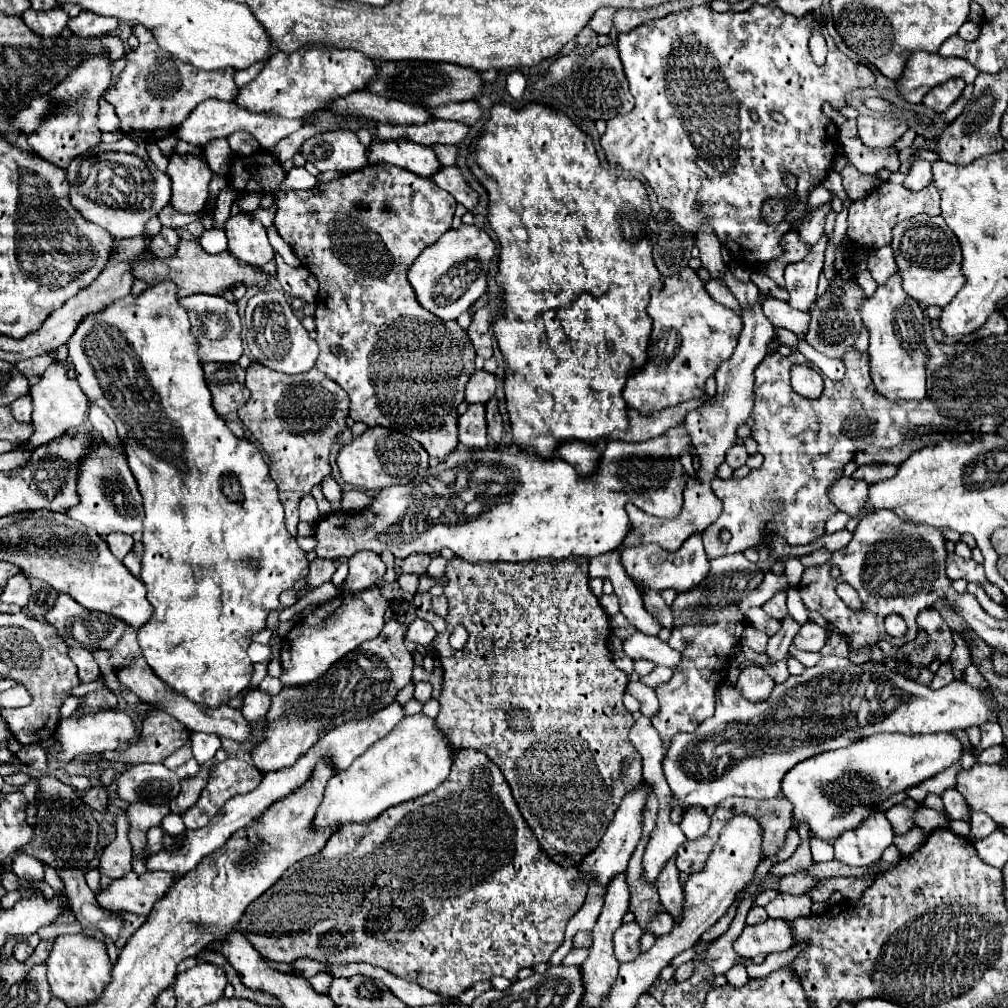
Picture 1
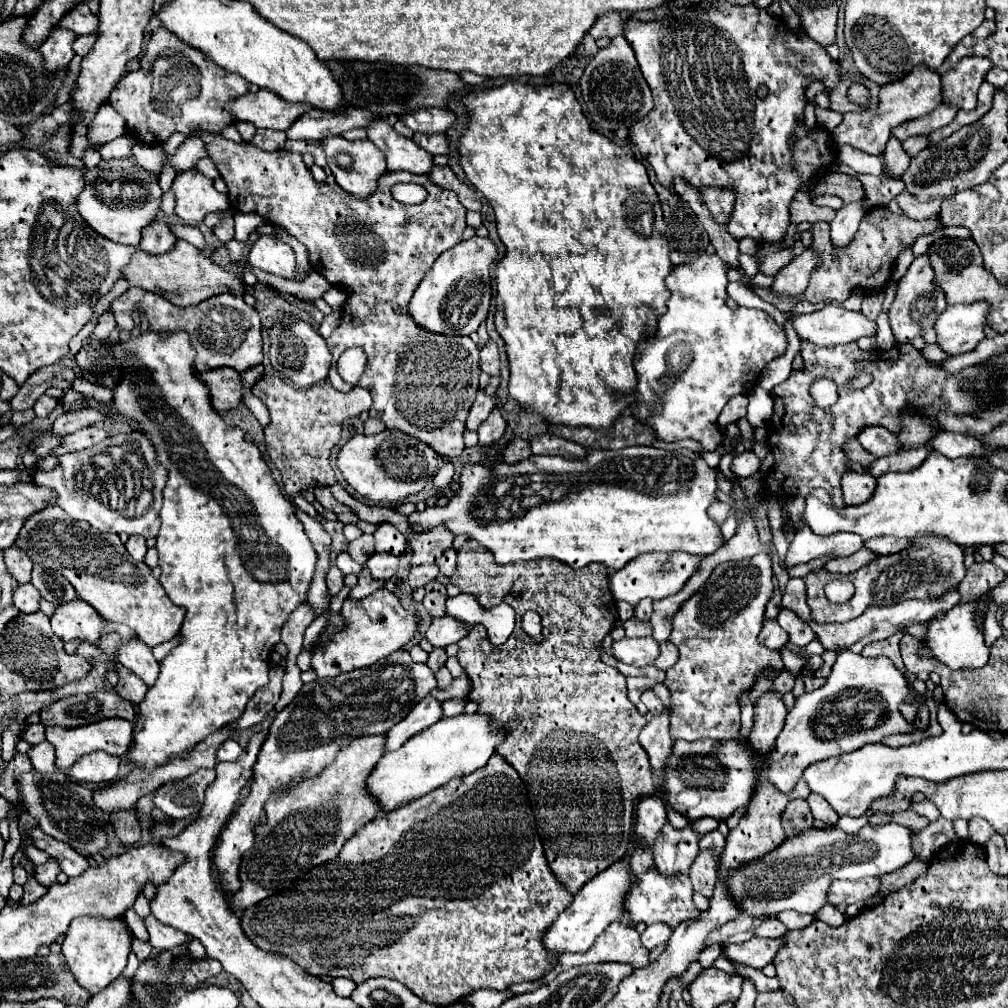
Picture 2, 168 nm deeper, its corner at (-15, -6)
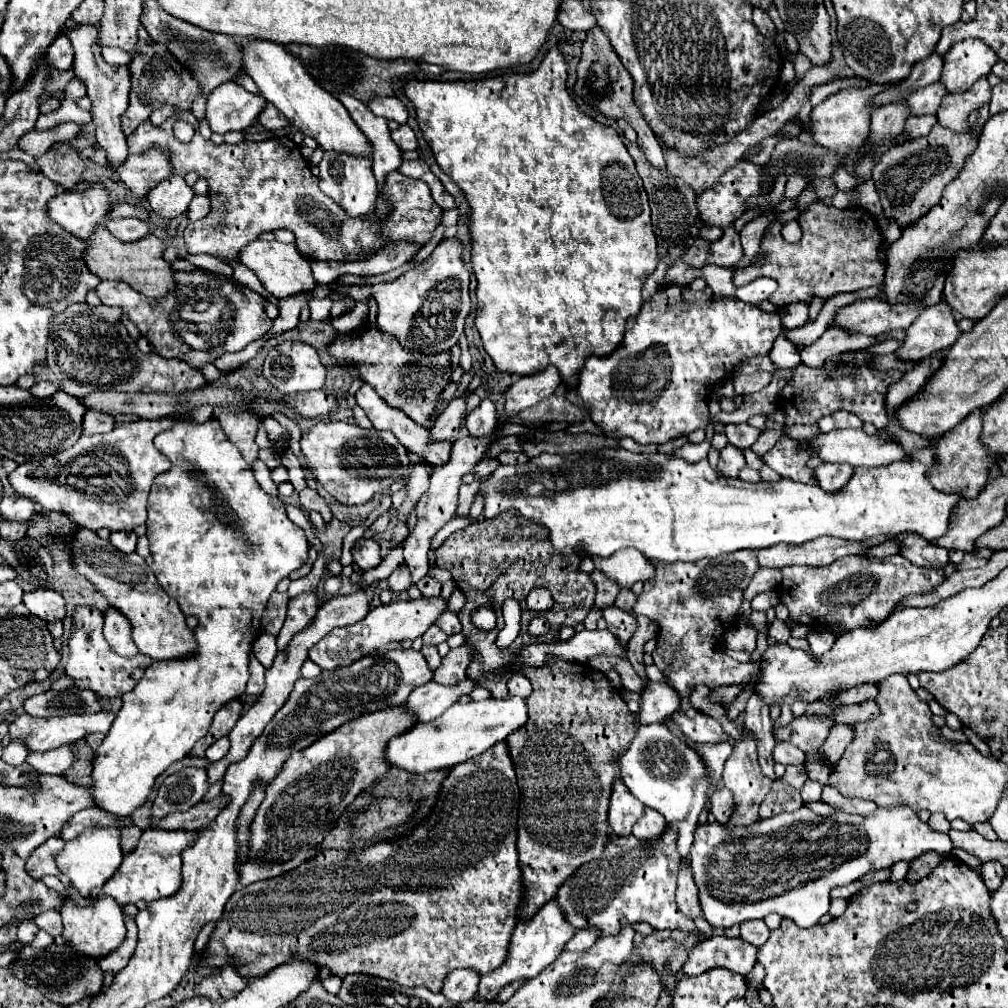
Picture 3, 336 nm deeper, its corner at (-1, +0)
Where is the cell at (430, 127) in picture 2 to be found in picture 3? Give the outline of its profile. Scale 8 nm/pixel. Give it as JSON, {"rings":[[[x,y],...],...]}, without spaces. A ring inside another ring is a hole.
{"rings":[[[396,96],[392,98],[374,98],[374,102],[368,102],[368,108],[386,120],[396,120],[398,124],[406,124],[408,120],[408,110],[404,102]]]}

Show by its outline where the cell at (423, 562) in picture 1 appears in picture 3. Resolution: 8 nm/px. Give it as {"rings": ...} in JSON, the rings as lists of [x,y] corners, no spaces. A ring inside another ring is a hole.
{"rings":[[[406,564],[398,566],[390,576],[388,576],[388,586],[392,592],[404,592],[408,586],[412,584],[412,578],[410,578],[410,570]]]}

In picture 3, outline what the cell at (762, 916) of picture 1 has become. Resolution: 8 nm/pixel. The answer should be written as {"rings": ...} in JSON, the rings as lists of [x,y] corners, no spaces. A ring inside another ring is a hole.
{"rings":[[[746,920],[740,924],[740,936],[754,946],[762,946],[768,940],[768,934],[770,930],[764,920]]]}

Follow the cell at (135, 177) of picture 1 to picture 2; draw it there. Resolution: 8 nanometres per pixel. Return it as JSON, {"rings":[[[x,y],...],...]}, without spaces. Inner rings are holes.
{"rings":[[[132,158],[120,160],[102,160],[96,168],[84,168],[86,188],[76,200],[76,208],[80,216],[96,230],[100,236],[108,240],[116,240],[118,244],[138,246],[140,232],[144,226],[156,220],[162,190],[158,180],[148,176],[144,170],[136,168]]]}

